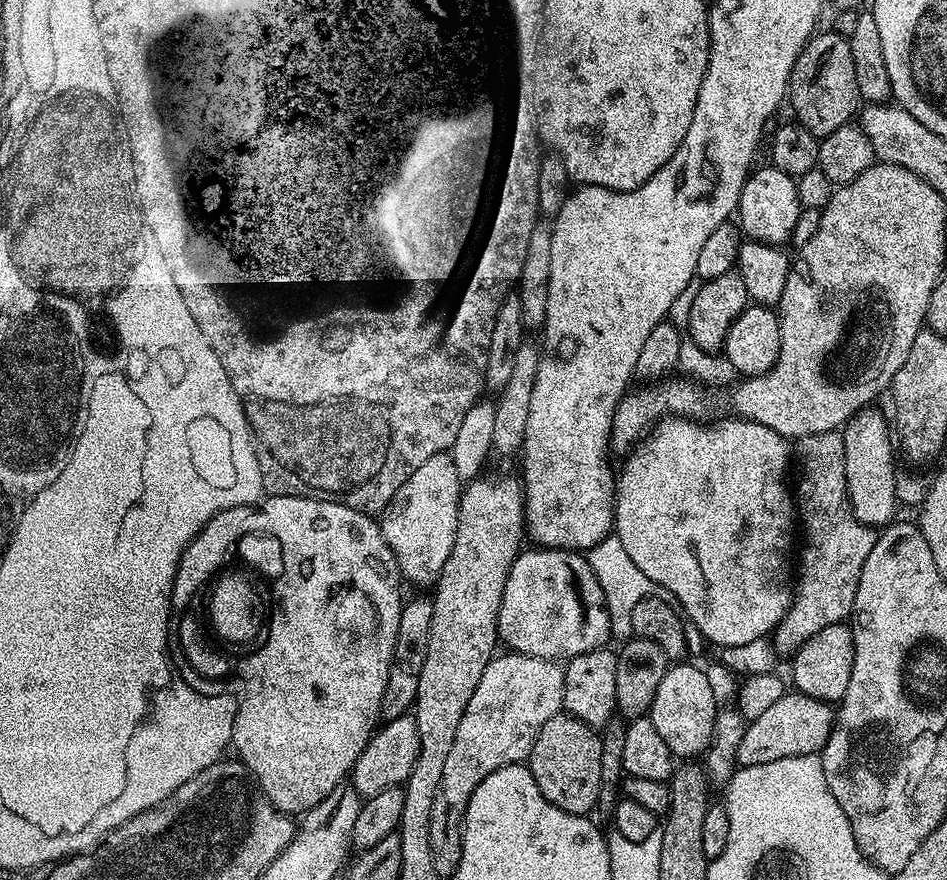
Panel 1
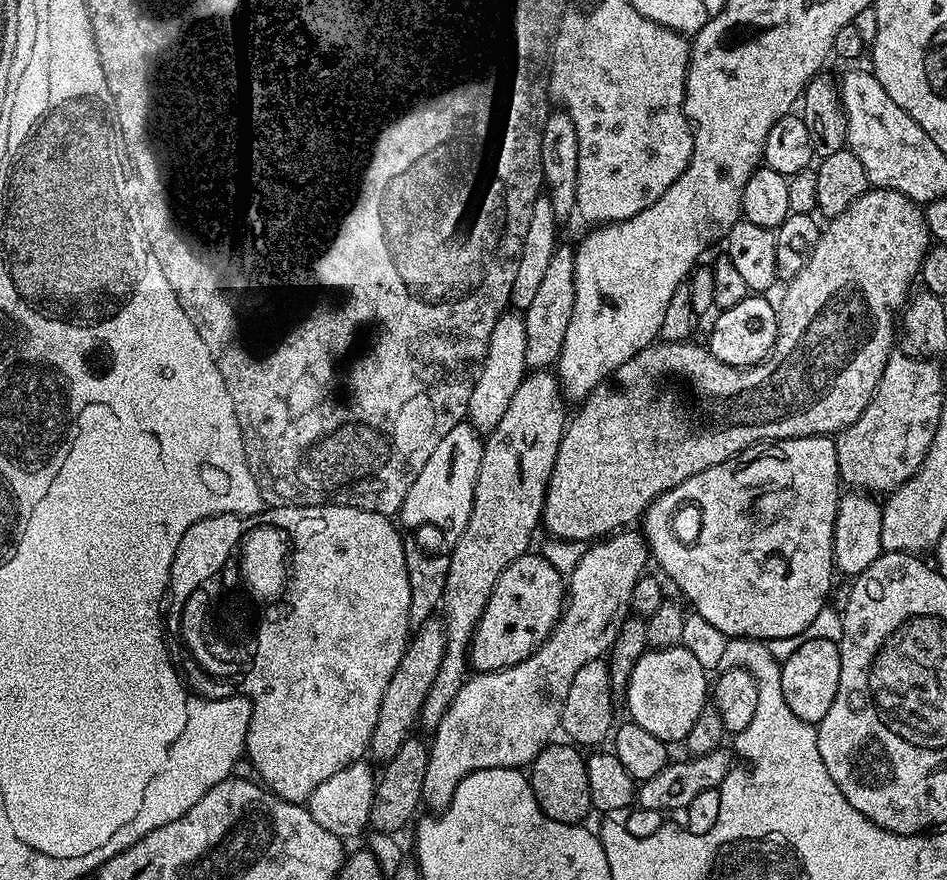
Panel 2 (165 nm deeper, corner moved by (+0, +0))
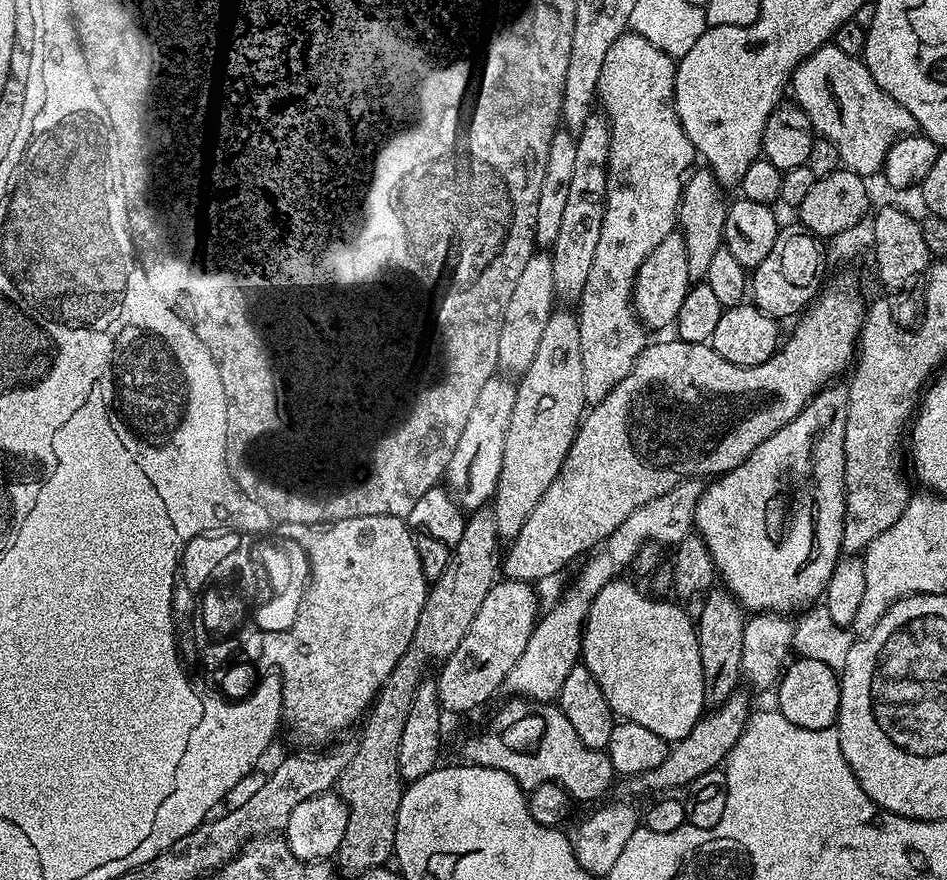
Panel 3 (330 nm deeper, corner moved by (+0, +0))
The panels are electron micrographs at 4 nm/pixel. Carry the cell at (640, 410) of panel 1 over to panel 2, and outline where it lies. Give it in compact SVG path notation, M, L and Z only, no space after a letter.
M869 187L868 191L864 192L858 199L856 199L850 207L846 210L842 210L842 214L831 217L823 225L820 237L818 238L818 246L814 246L814 254L810 254L810 262L806 262L806 266L802 266L802 271L794 277L793 280L787 281L786 287L788 288L784 292L784 297L778 300L778 315L780 321L778 322L778 338L774 342L772 352L761 364L755 364L752 368L735 368L729 364L723 364L718 362L718 358L714 358L712 353L708 351L707 347L701 346L700 348L693 342L653 342L648 345L647 348L642 349L638 355L634 358L630 358L622 366L618 366L615 372L612 373L608 379L604 380L597 388L593 388L587 396L583 397L580 409L576 412L576 417L567 421L564 437L562 442L558 446L558 454L554 458L554 470L550 474L550 482L548 483L548 489L546 490L546 498L544 499L544 515L542 517L542 528L543 531L548 531L549 537L557 540L578 540L581 542L590 542L595 538L604 538L609 534L615 533L617 530L627 529L629 526L641 519L644 513L648 511L648 507L652 505L653 500L660 496L666 490L670 490L674 486L678 486L682 482L686 482L686 478L694 478L694 474L698 474L702 470L710 470L710 466L715 464L721 464L730 459L731 456L737 456L740 451L744 448L750 447L751 444L759 444L766 440L789 440L795 436L832 436L833 434L839 434L844 429L849 428L853 422L856 421L862 414L862 410L866 410L866 406L870 402L870 398L874 398L874 390L878 386L878 382L882 378L882 370L886 366L888 357L892 355L894 351L894 345L892 345L892 335L895 334L896 328L892 323L897 323L898 313L905 307L906 301L909 299L910 293L913 291L914 285L917 283L920 275L920 267L922 266L922 258L928 252L930 247L930 237L928 234L928 224L924 220L924 208L917 204L916 201L906 198L906 194L901 192L895 192L889 188L874 188Z

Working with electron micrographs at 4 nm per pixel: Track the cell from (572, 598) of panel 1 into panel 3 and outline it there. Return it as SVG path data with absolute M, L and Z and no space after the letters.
M500 578L490 594L486 594L482 606L478 606L478 614L474 614L474 622L470 622L470 630L466 630L466 638L462 638L458 650L439 665L440 676L435 677L435 682L445 713L468 712L501 691L514 662L522 658L522 650L526 650L526 642L530 642L530 634L536 629L538 611L536 592L532 588L535 587L527 580Z

